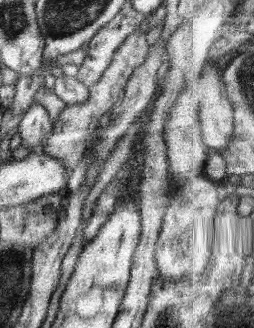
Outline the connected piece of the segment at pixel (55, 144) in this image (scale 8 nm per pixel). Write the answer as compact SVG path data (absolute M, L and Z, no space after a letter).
M139 28L122 43L117 52L113 55L113 60L105 72L98 78L97 81L91 85L89 90L89 97L85 103L76 103L75 105L67 105L65 109L61 109L55 125L53 125L53 132L46 138L42 149L45 154L59 158L65 164L67 170L67 177L73 172L73 168L81 162L81 158L85 155L87 144L93 140L93 132L99 126L99 118L103 114L109 114L114 106L121 99L124 93L124 88L127 86L132 74L139 70L145 62L149 54L149 46L146 42L147 32Z

